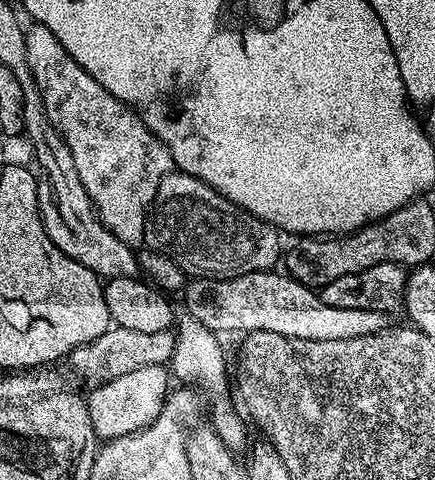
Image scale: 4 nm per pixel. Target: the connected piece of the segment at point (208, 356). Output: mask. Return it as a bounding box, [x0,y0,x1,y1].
[169,313,248,453]

